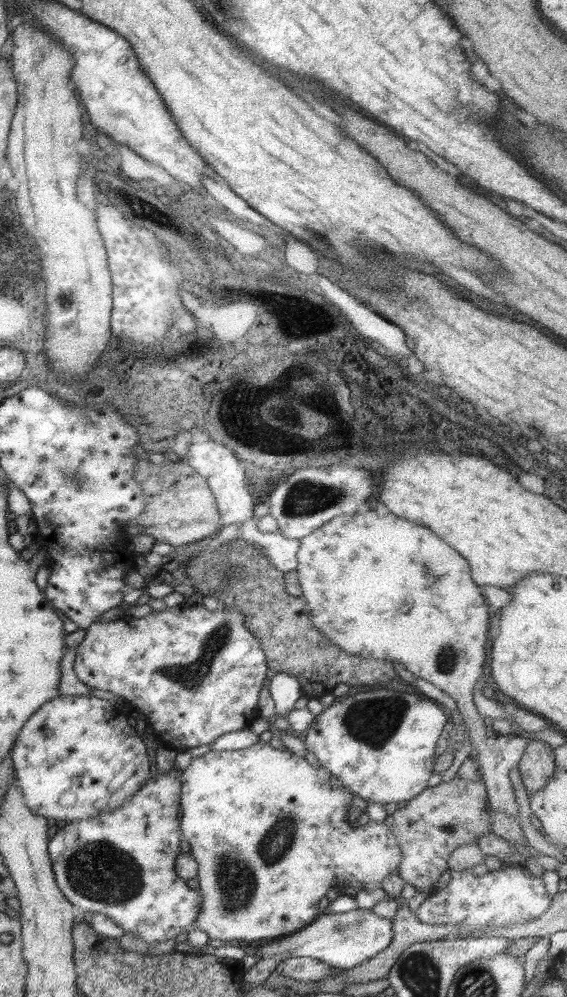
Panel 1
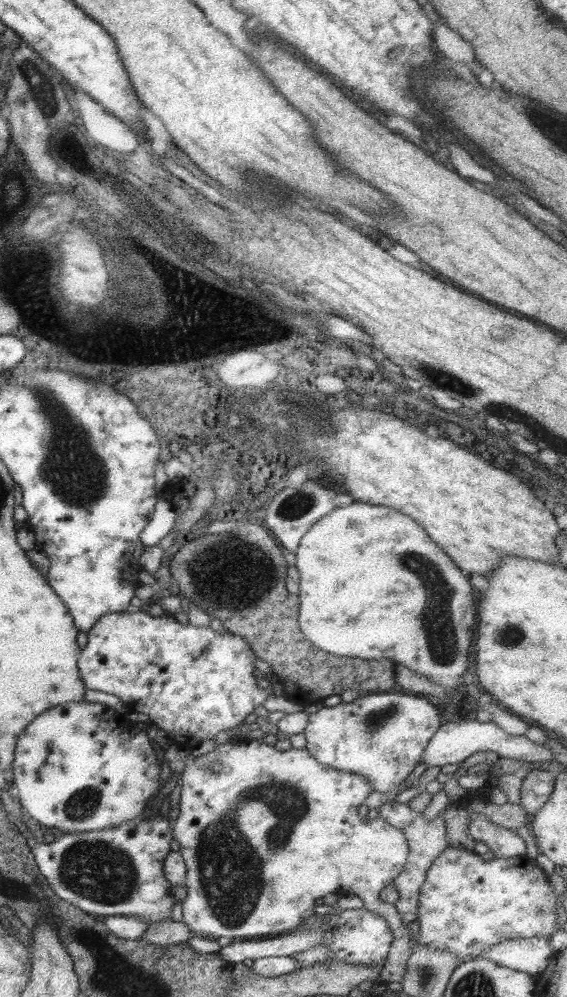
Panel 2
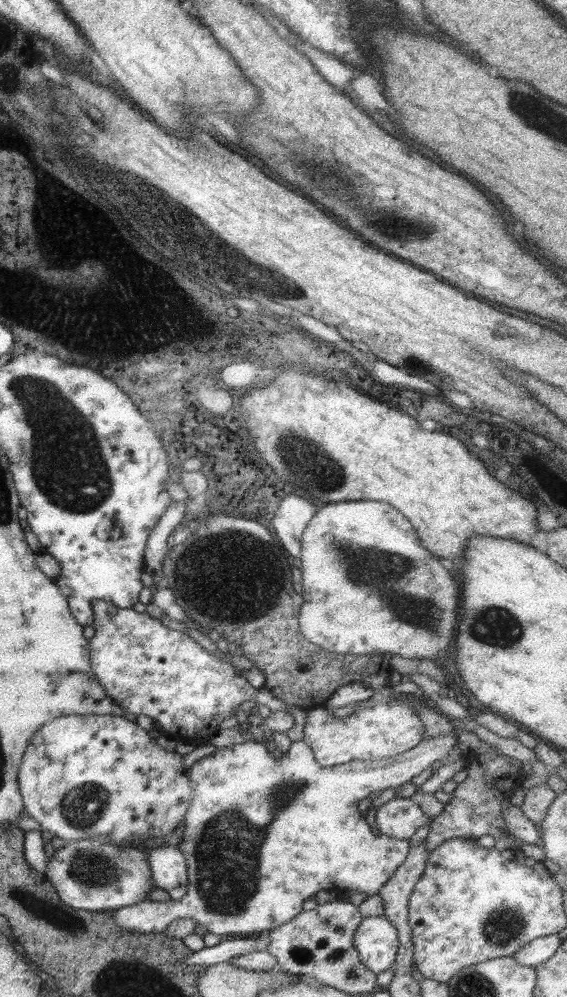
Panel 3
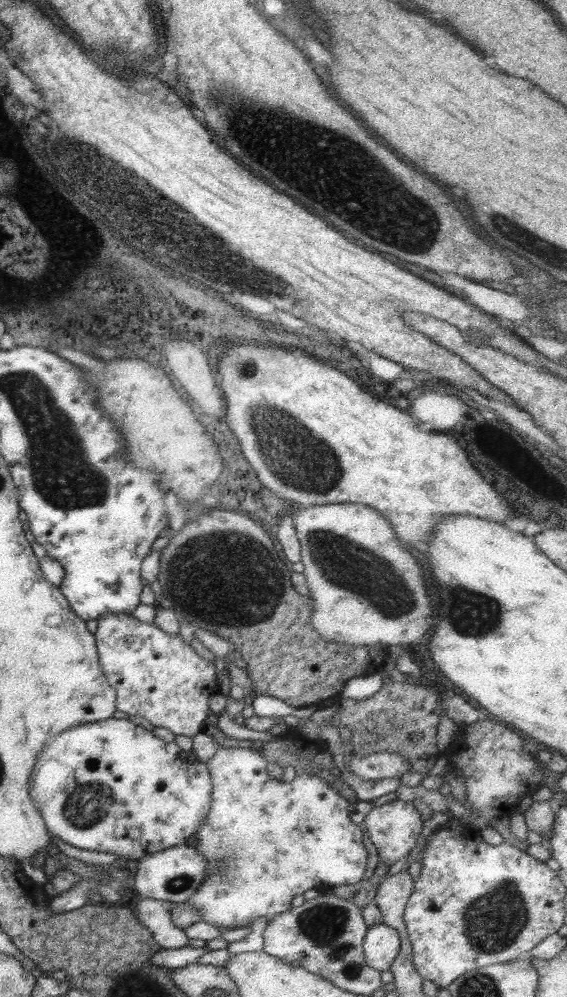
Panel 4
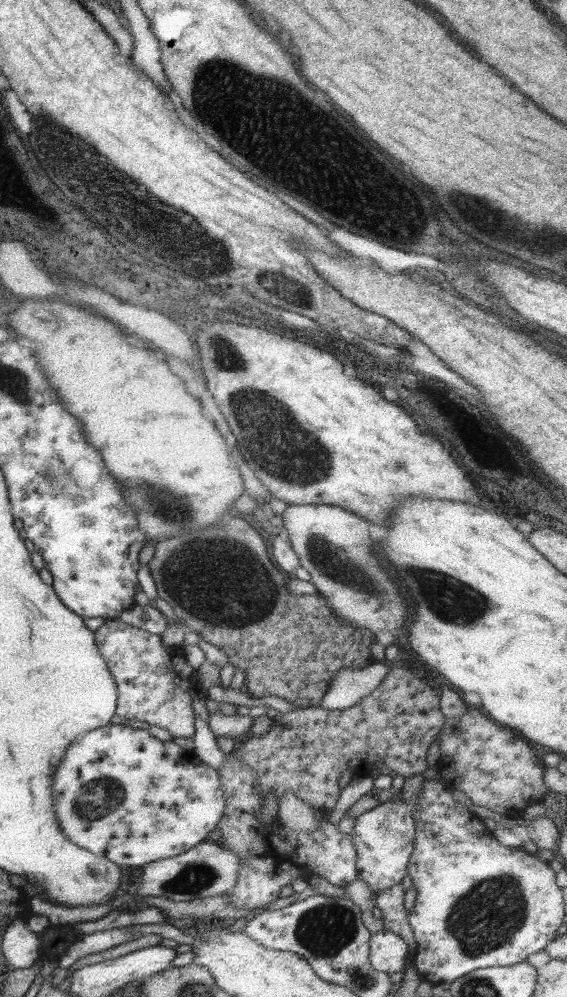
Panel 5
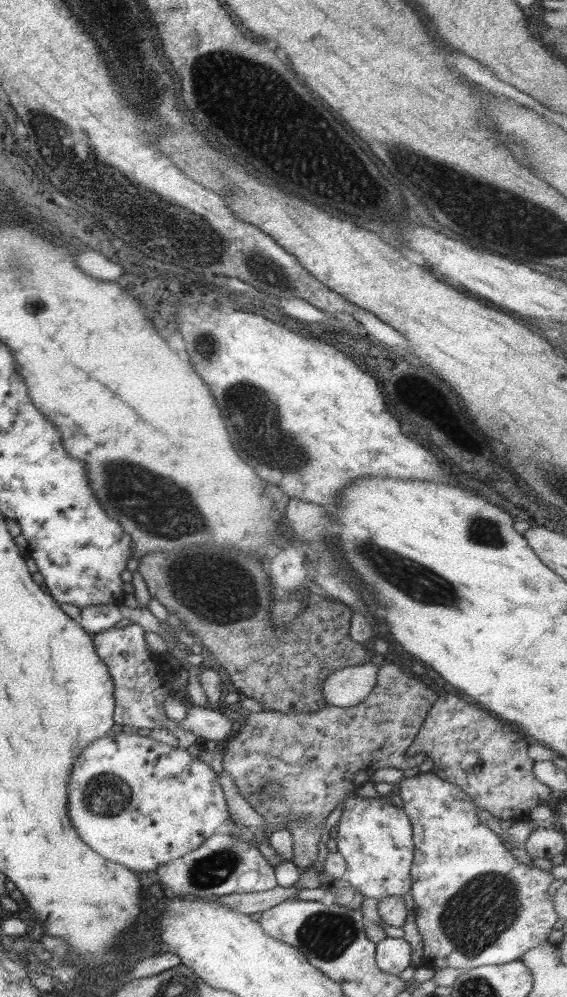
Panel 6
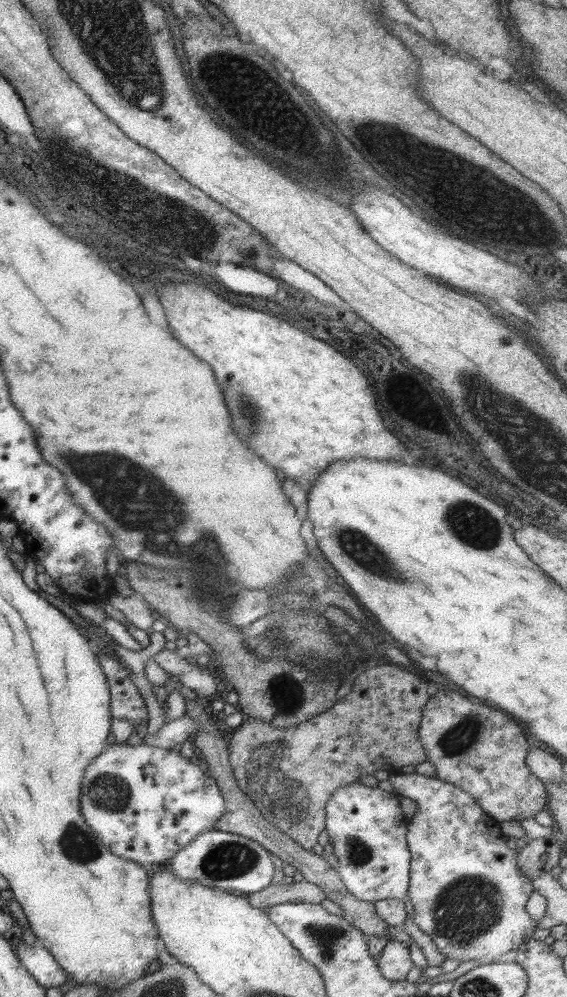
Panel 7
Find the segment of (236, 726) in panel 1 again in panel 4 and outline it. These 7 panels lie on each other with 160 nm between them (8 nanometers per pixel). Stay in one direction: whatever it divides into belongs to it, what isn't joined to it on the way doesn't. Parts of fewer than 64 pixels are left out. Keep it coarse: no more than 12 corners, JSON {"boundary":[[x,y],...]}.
{"boundary":[[125,612],[96,621],[116,710],[192,738],[219,664]]}

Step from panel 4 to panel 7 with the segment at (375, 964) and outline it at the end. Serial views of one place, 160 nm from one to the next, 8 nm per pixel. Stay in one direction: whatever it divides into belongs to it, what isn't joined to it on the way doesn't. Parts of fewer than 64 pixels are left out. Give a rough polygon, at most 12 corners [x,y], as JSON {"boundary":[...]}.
{"boundary":[[387,941],[376,964],[385,980],[405,981],[408,949]]}

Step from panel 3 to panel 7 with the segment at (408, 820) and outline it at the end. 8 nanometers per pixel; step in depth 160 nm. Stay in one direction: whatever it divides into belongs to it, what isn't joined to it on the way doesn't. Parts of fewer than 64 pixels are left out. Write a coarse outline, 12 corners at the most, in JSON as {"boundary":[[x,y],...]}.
{"boundary":[[347,783],[327,799],[335,868],[355,898],[401,899],[408,820],[393,790]]}

